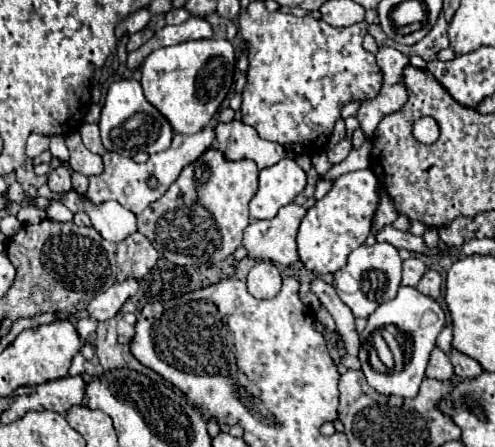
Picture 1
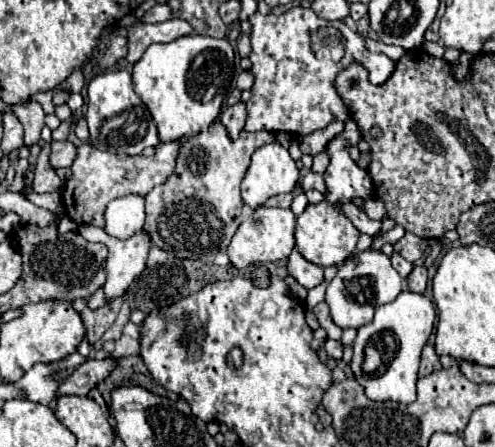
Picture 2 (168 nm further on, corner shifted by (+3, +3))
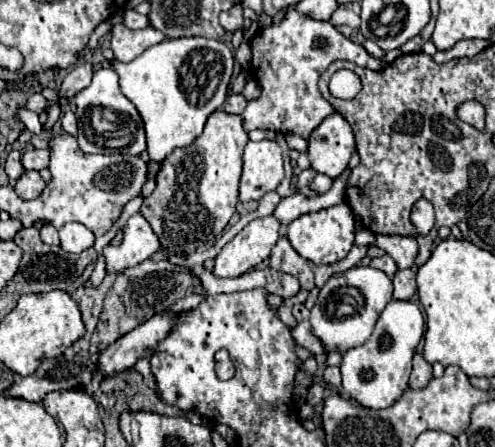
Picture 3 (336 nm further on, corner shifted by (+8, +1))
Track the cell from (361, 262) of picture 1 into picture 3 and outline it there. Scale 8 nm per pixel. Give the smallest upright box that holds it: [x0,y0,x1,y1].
[310,266,392,352]

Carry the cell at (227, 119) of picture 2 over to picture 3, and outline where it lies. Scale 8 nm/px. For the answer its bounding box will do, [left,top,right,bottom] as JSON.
[222,94,246,114]

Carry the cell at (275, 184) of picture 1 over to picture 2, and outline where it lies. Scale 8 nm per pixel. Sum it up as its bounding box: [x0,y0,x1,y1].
[241,142,299,208]

